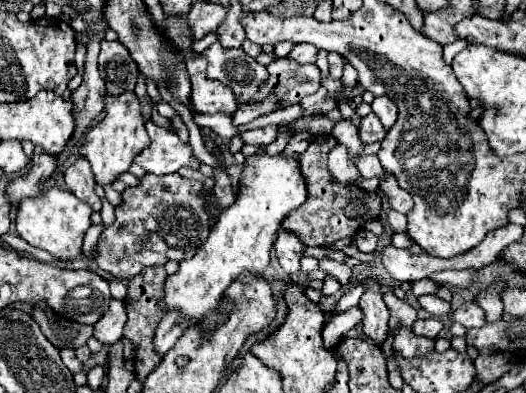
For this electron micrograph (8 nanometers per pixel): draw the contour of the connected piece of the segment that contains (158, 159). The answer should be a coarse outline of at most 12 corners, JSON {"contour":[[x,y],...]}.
{"contour":[[151,120],[151,146],[135,164],[159,176],[201,162],[177,134]]}

